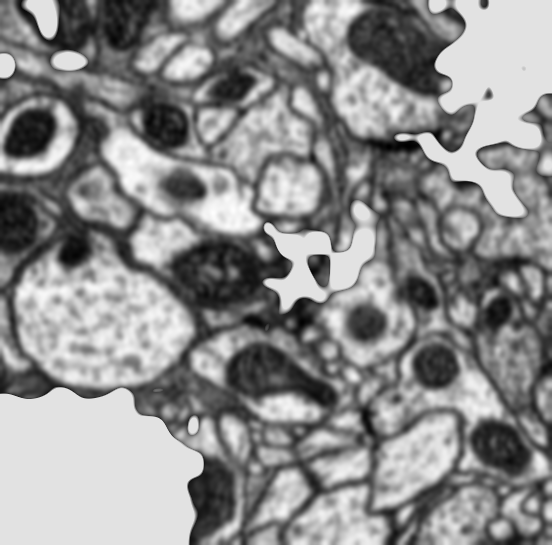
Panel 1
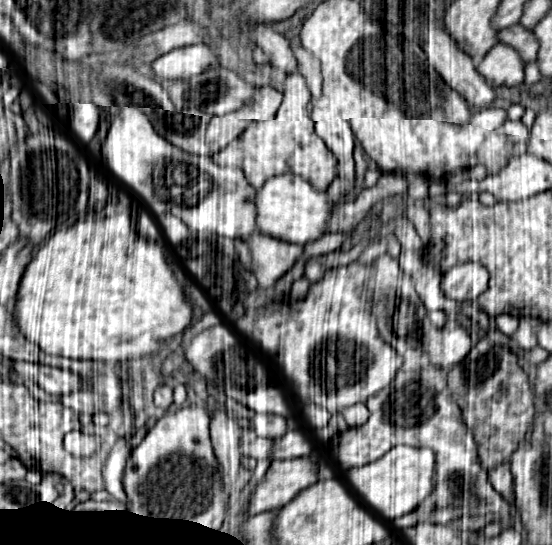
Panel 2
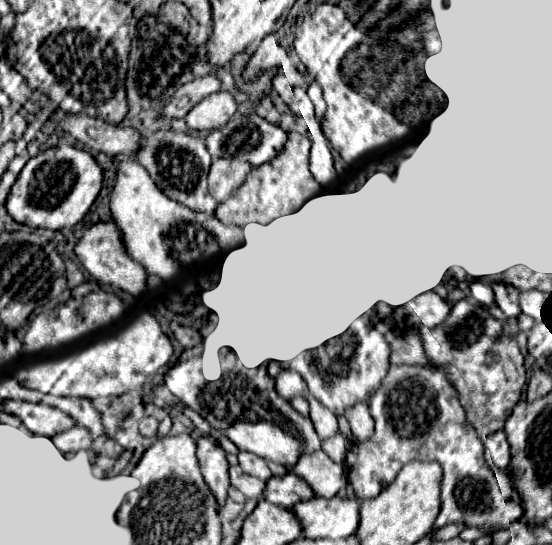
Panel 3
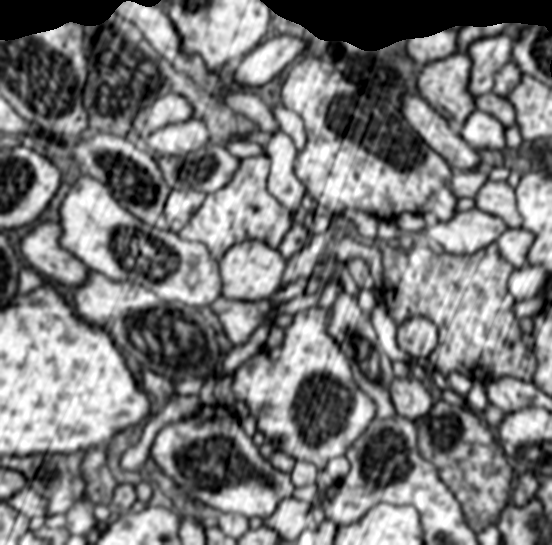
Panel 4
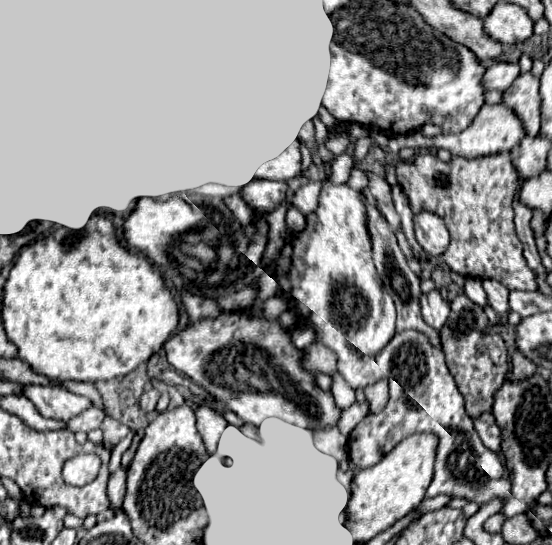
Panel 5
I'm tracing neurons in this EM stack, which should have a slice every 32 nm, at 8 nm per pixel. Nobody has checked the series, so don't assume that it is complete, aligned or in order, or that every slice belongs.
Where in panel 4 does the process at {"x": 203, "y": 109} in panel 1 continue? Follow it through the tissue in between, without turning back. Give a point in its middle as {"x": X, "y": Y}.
{"x": 181, "y": 208}

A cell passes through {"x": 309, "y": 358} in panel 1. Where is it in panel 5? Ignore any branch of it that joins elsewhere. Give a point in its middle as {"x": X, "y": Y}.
{"x": 245, "y": 364}

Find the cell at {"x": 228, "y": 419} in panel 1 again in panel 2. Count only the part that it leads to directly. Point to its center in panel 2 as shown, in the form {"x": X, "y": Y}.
{"x": 225, "y": 431}

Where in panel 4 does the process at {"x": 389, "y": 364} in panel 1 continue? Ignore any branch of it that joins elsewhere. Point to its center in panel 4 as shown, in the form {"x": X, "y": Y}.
{"x": 339, "y": 468}

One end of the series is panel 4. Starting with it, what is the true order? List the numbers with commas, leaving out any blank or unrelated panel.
4, 2, 3, 5, 1

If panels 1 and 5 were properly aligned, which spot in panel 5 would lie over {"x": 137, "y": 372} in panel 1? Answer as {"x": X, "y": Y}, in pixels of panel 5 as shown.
{"x": 119, "y": 361}

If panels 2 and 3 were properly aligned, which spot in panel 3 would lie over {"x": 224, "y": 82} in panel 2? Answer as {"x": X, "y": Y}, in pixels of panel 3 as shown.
{"x": 251, "y": 128}

